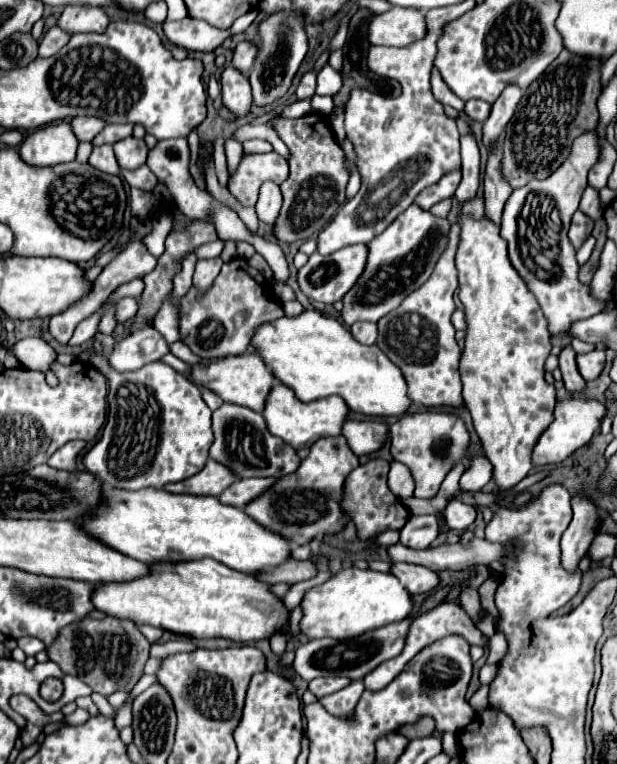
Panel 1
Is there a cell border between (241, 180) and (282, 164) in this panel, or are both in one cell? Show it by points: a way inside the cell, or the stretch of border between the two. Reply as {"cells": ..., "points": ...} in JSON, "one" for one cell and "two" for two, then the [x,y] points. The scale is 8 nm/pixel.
{"cells":"one","points":[[245,178]]}

